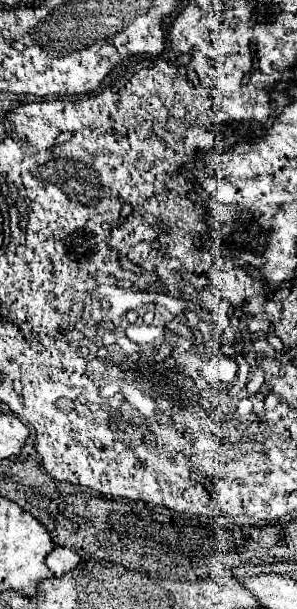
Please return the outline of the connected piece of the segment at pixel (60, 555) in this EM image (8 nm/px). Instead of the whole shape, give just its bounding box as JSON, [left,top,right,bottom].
[47,544,81,576]

